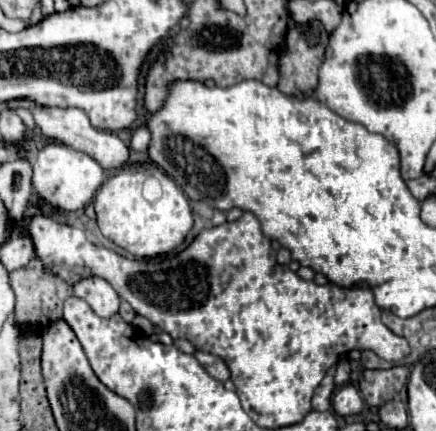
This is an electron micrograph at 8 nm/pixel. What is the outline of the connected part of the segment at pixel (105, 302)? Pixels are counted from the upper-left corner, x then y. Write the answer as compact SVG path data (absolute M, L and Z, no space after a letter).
M86 278L74 284L74 296L84 298L90 308L102 318L110 318L120 310L120 296L102 278Z

